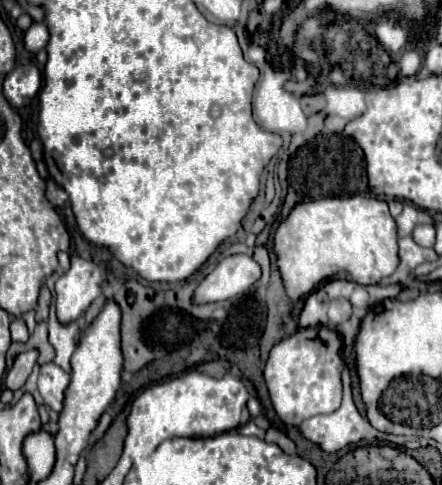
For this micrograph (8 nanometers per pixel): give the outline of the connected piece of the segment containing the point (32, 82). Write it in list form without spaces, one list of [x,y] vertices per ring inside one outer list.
[[[34,64],[18,66],[4,80],[4,96],[10,102],[10,106],[20,108],[36,96],[36,92],[40,90],[40,84],[42,84],[40,72]]]

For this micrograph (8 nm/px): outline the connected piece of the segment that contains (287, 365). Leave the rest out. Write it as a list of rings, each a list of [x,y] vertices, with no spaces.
[[[328,326],[302,328],[272,346],[264,368],[264,380],[274,410],[286,424],[300,426],[308,416],[330,414],[340,408],[342,370],[346,366],[340,346],[340,334]]]

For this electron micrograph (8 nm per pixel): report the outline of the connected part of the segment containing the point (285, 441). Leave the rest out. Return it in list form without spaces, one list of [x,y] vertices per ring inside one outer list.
[[[268,428],[268,430],[266,430],[266,440],[272,442],[272,444],[276,444],[276,446],[280,446],[280,448],[282,448],[284,452],[288,452],[288,454],[294,454],[294,452],[296,452],[294,442],[292,442],[282,430],[278,430],[278,428]]]

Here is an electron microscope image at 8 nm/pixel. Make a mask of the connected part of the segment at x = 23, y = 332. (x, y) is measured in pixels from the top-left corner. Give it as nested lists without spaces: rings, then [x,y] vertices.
[[[20,318],[12,320],[12,324],[10,324],[10,334],[12,334],[12,340],[14,340],[14,342],[26,342],[26,340],[28,340],[26,324],[24,324]]]

